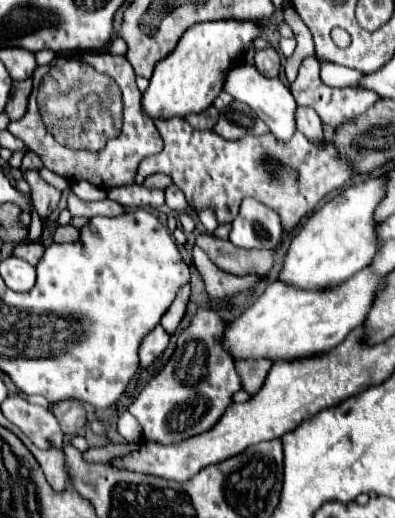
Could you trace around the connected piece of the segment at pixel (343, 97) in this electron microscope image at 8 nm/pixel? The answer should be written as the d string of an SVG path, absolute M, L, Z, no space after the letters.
M305 58L305 62L299 68L297 80L291 84L291 92L293 92L295 102L299 106L313 108L319 114L319 118L325 124L329 124L331 128L337 128L339 124L343 124L343 120L349 120L353 116L361 116L361 112L365 112L365 108L369 108L375 100L379 100L379 96L373 96L373 92L353 92L353 88L329 88L329 86L325 86L319 78L317 58Z

